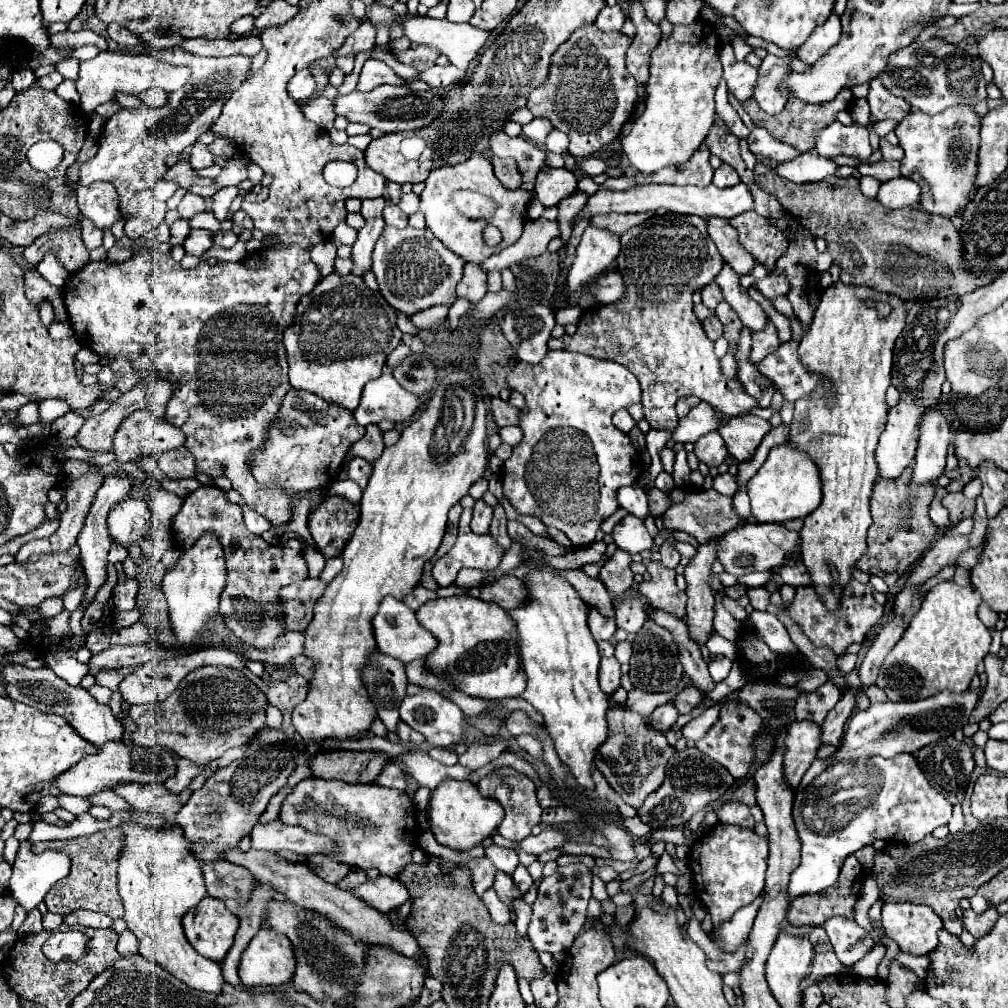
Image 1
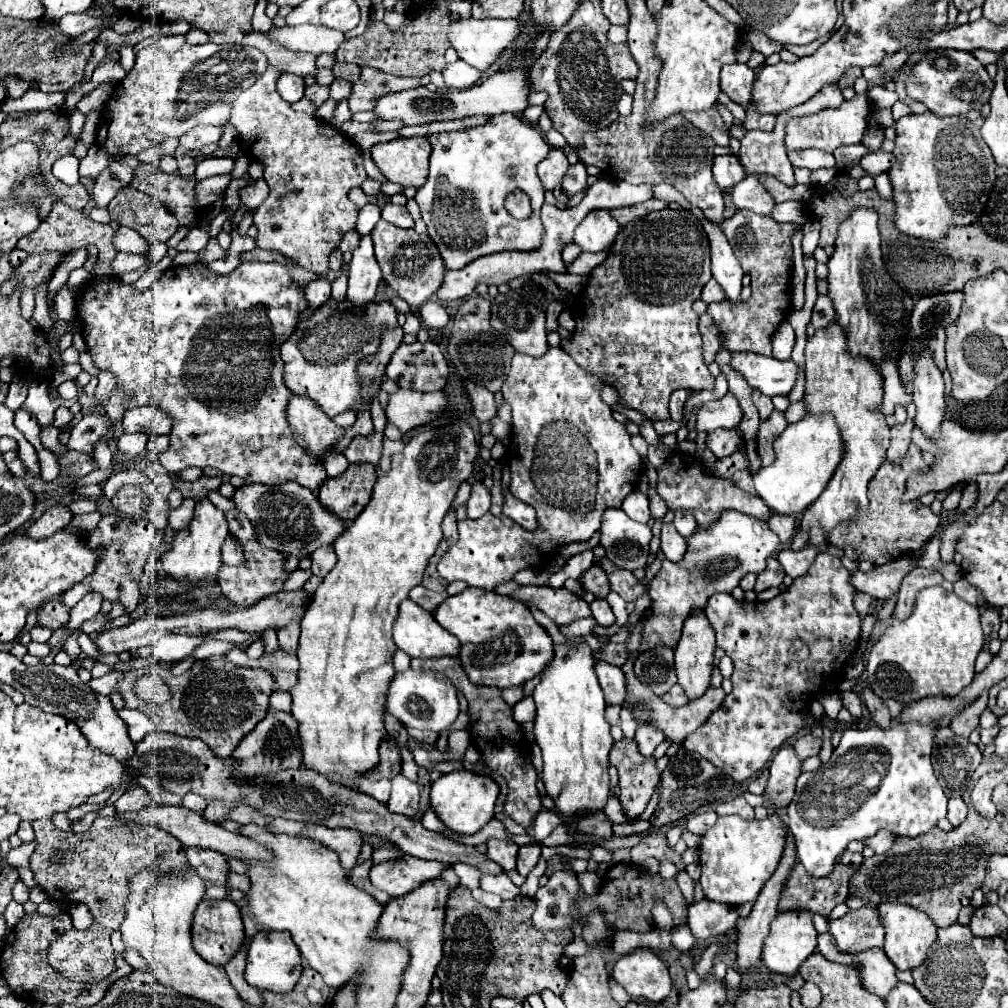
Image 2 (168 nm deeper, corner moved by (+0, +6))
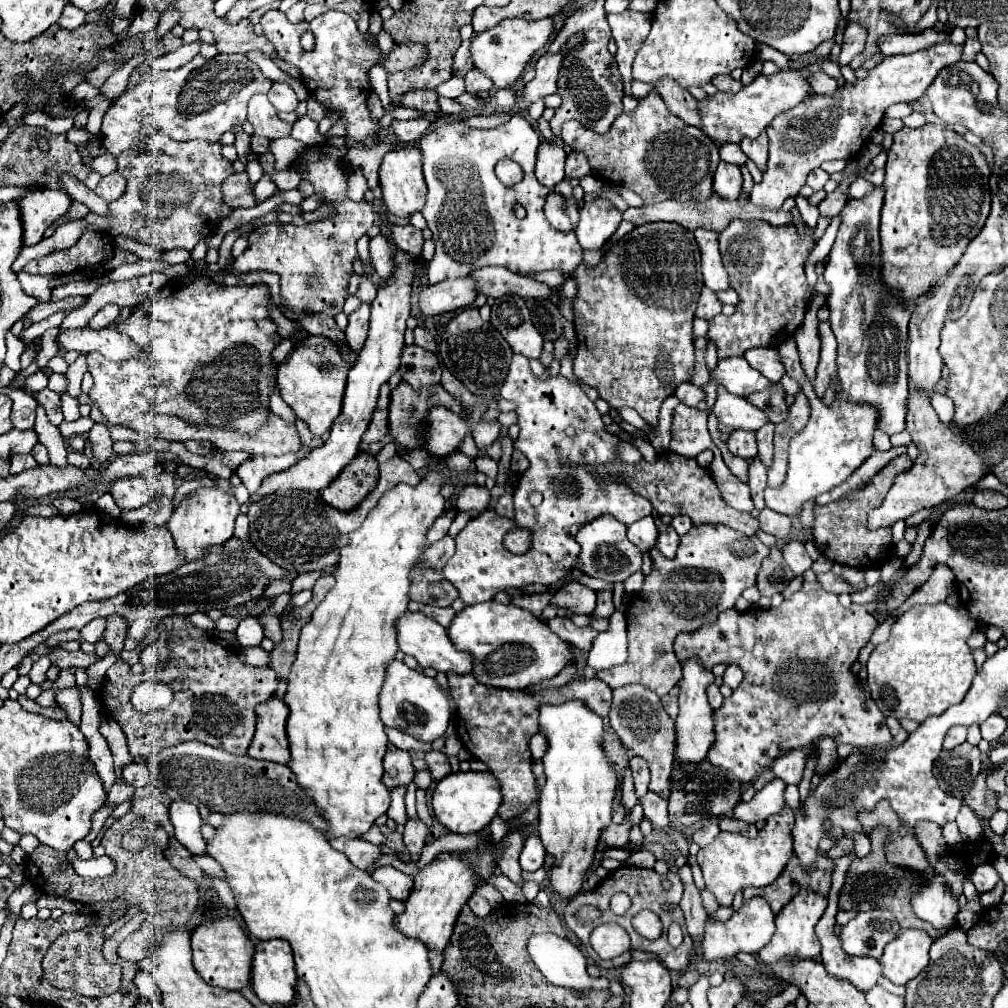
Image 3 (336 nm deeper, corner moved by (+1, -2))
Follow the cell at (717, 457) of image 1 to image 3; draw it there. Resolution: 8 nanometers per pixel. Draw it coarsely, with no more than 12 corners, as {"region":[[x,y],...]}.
{"region":[[735,430],[727,448],[741,458],[757,456],[757,438],[751,430]]}

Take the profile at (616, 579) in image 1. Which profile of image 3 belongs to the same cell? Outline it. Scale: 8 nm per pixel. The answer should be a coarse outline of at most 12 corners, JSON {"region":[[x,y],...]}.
{"region":[[571,582],[551,604],[573,614],[591,614],[597,594]]}

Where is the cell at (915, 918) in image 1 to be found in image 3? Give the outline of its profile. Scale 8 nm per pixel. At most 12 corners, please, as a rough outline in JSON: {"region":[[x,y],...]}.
{"region":[[899,930],[879,958],[883,976],[905,986],[929,964],[925,930]]}

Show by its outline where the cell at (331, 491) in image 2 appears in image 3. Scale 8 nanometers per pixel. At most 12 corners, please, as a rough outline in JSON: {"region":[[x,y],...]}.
{"region":[[359,452],[323,492],[353,510],[377,486],[379,464]]}

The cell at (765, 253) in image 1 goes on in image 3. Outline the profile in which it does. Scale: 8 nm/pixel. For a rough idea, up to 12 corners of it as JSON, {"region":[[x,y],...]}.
{"region":[[733,220],[719,234],[741,298],[709,320],[719,358],[793,338],[827,282],[795,226]]}

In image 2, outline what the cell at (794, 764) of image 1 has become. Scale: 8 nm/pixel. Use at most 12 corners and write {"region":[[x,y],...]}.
{"region":[[792,744],[770,762],[766,804],[786,808],[802,760]]}

